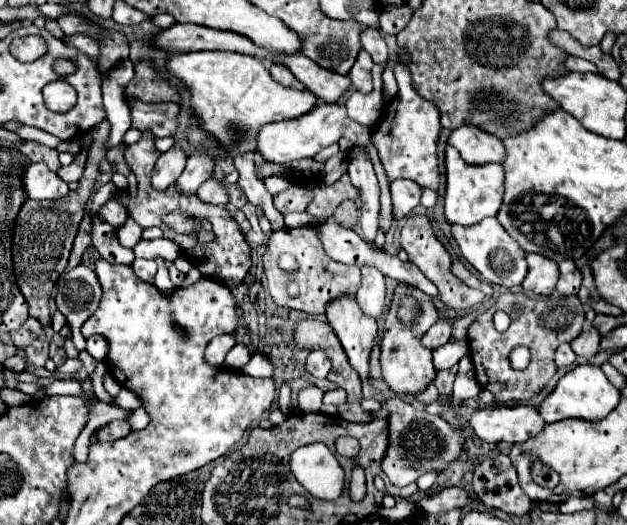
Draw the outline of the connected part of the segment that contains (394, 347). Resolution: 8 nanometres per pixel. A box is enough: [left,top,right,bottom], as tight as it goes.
[380,285,438,397]

